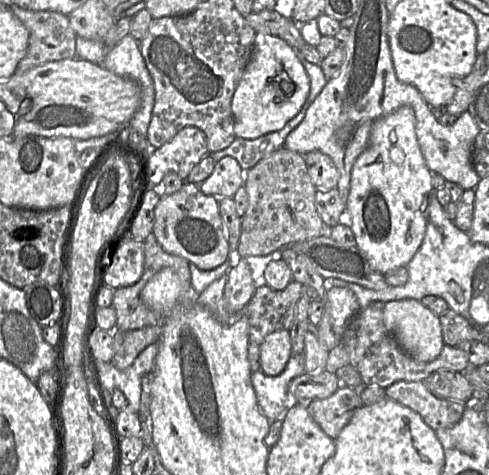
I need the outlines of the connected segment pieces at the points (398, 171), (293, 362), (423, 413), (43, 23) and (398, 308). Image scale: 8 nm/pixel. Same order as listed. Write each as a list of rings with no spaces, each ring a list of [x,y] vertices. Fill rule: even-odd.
[[[403,106],[376,120],[368,146],[352,170],[344,221],[351,226],[357,247],[374,270],[385,275],[413,259],[426,234],[432,193],[432,172],[417,139],[413,108]]]
[[[291,354],[285,369],[276,376],[268,376],[258,370],[252,372],[251,381],[258,405],[270,422],[286,412],[292,402],[288,392],[290,382],[305,372],[305,358],[302,354]]]
[[[398,381],[385,388],[388,398],[417,412],[433,430],[451,428],[466,409],[466,403],[434,396],[422,381]]]
[[[17,5],[7,6],[29,31],[27,52],[19,62],[15,73],[25,73],[50,61],[73,59],[76,57],[77,35],[70,26],[69,17],[54,11],[32,11]]]
[[[407,298],[386,302],[383,309],[383,321],[402,350],[416,361],[430,362],[436,359],[445,345],[439,316],[419,300]]]

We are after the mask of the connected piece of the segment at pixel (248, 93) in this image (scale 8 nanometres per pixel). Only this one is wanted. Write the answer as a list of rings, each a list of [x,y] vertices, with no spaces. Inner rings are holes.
[[[257,32],[252,56],[232,99],[236,137],[253,140],[281,130],[301,111],[309,92],[310,78],[295,50],[278,36]]]

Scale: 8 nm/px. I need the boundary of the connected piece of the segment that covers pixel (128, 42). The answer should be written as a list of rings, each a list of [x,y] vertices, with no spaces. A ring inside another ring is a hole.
[[[131,34],[125,36],[118,44],[108,49],[104,67],[116,75],[134,80],[139,85],[141,104],[124,128],[130,127],[147,136],[155,103],[155,89],[141,53],[140,42]]]

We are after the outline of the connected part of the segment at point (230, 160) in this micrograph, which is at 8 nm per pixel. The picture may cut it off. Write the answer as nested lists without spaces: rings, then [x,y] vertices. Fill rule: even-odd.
[[[225,156],[216,162],[212,174],[198,185],[205,195],[233,197],[244,184],[245,171],[239,162],[233,157]]]

